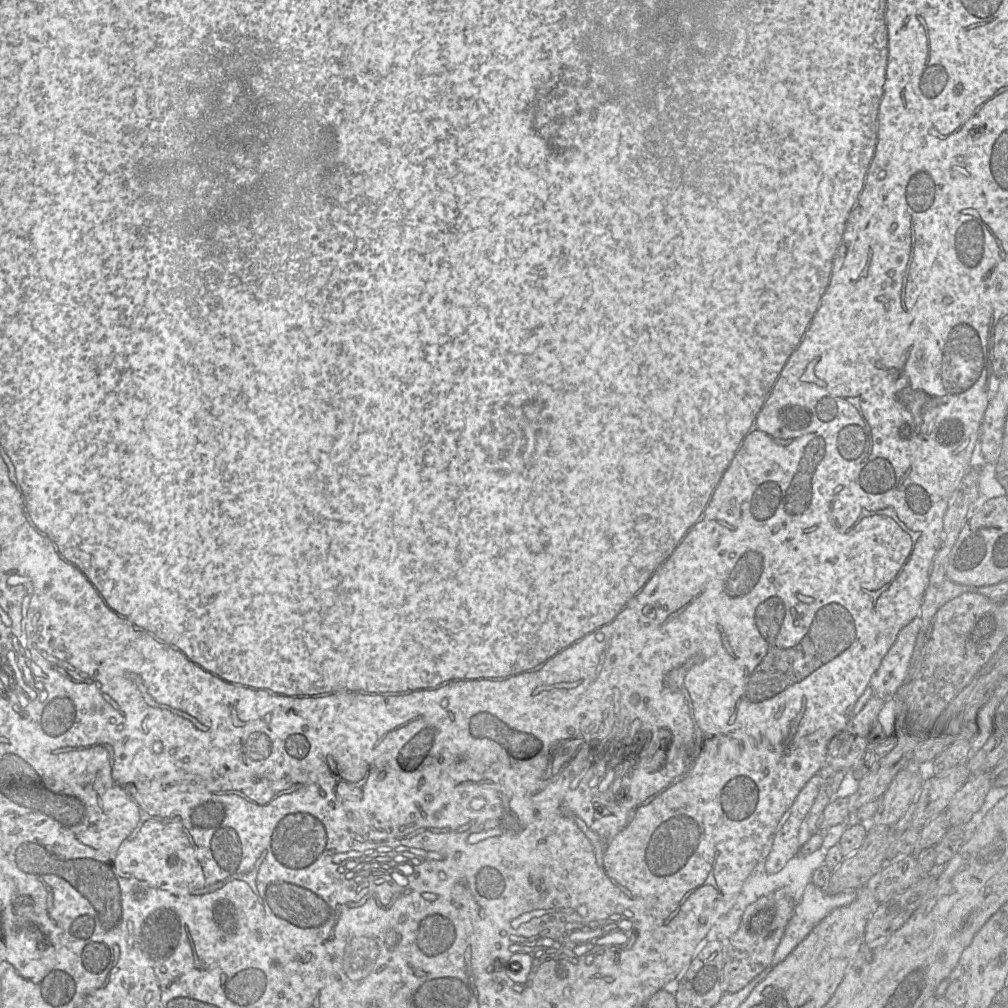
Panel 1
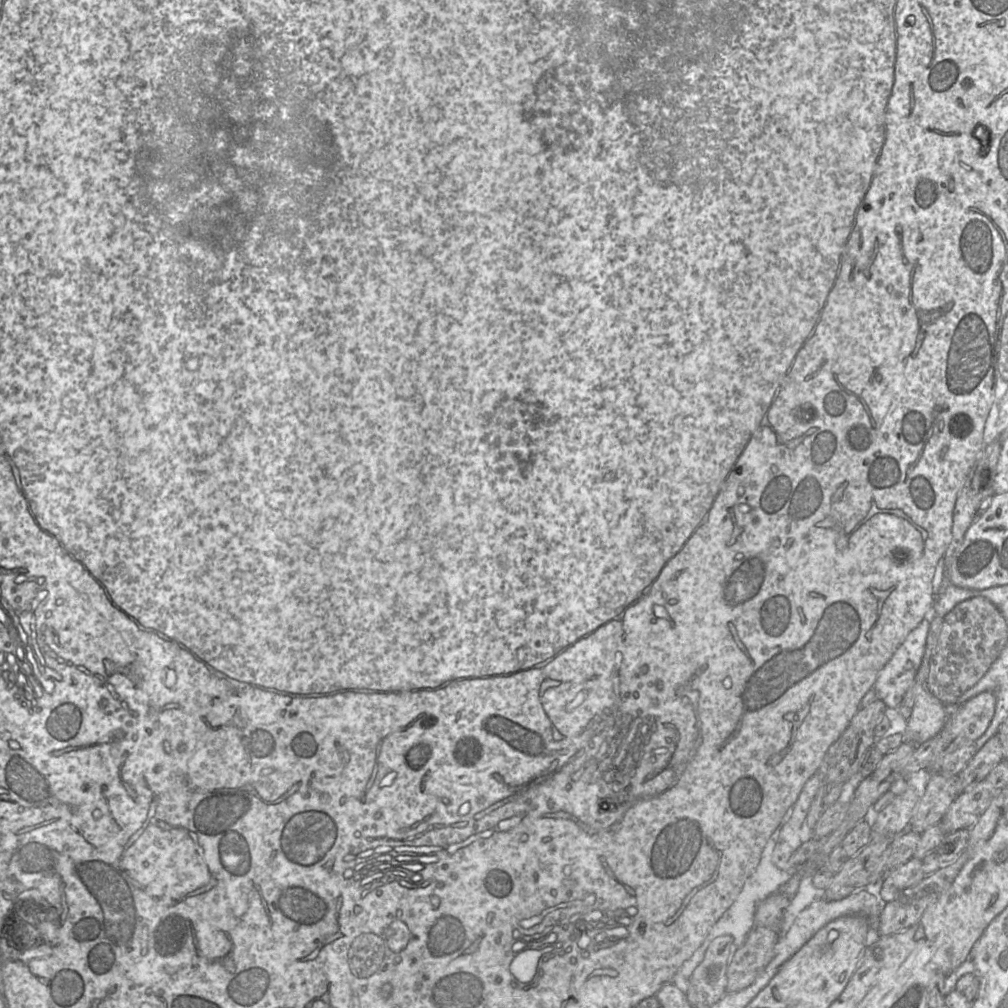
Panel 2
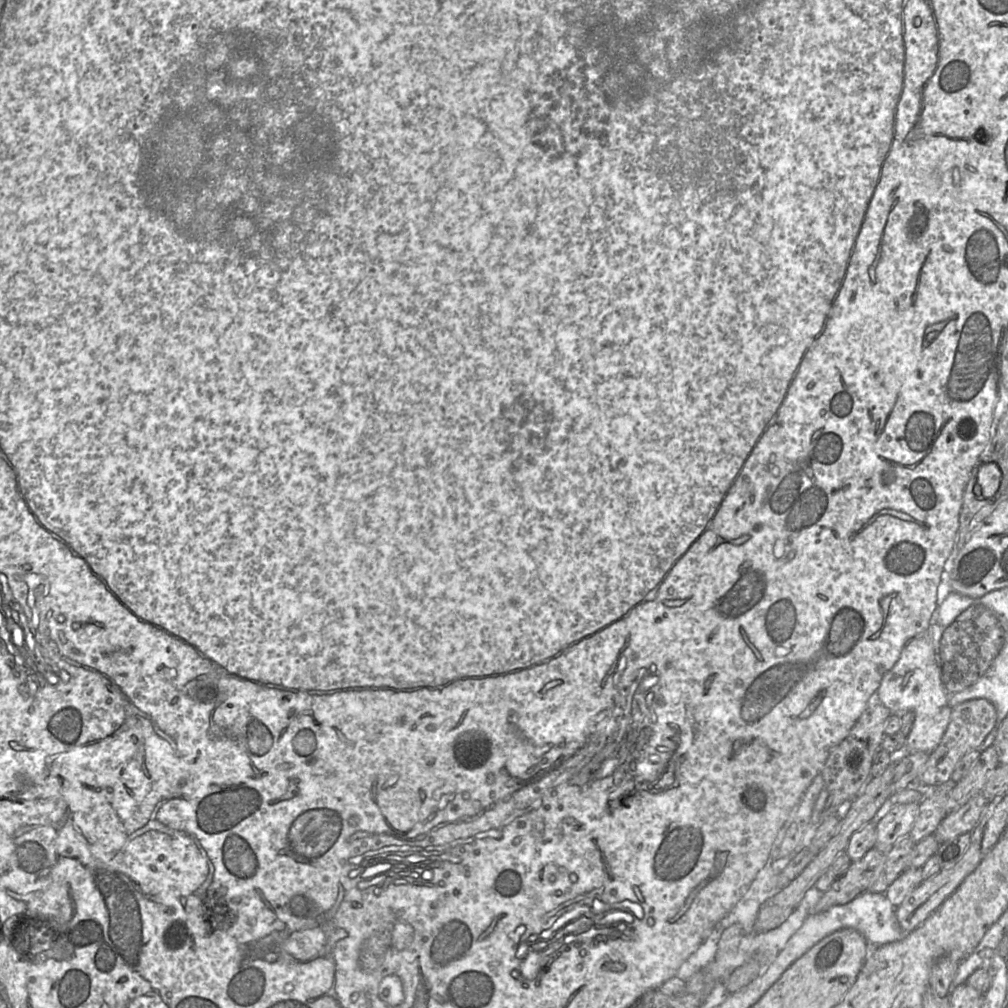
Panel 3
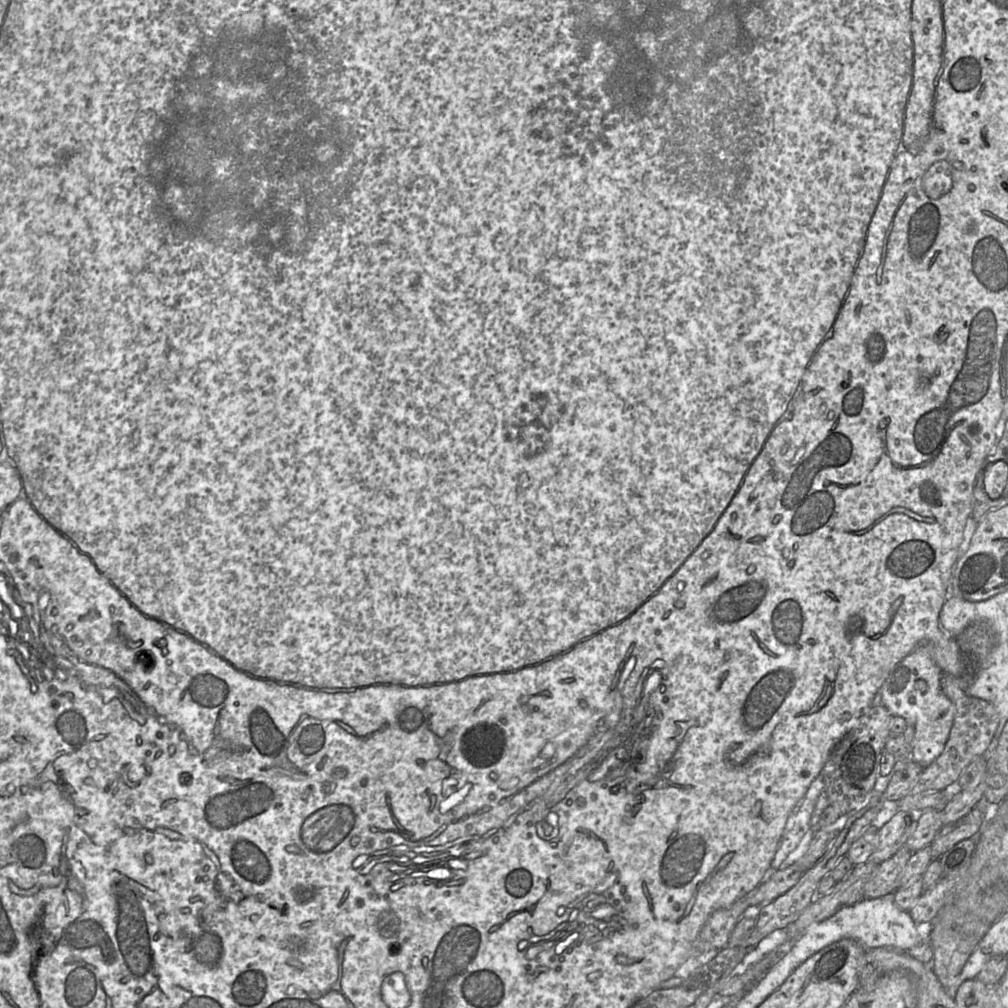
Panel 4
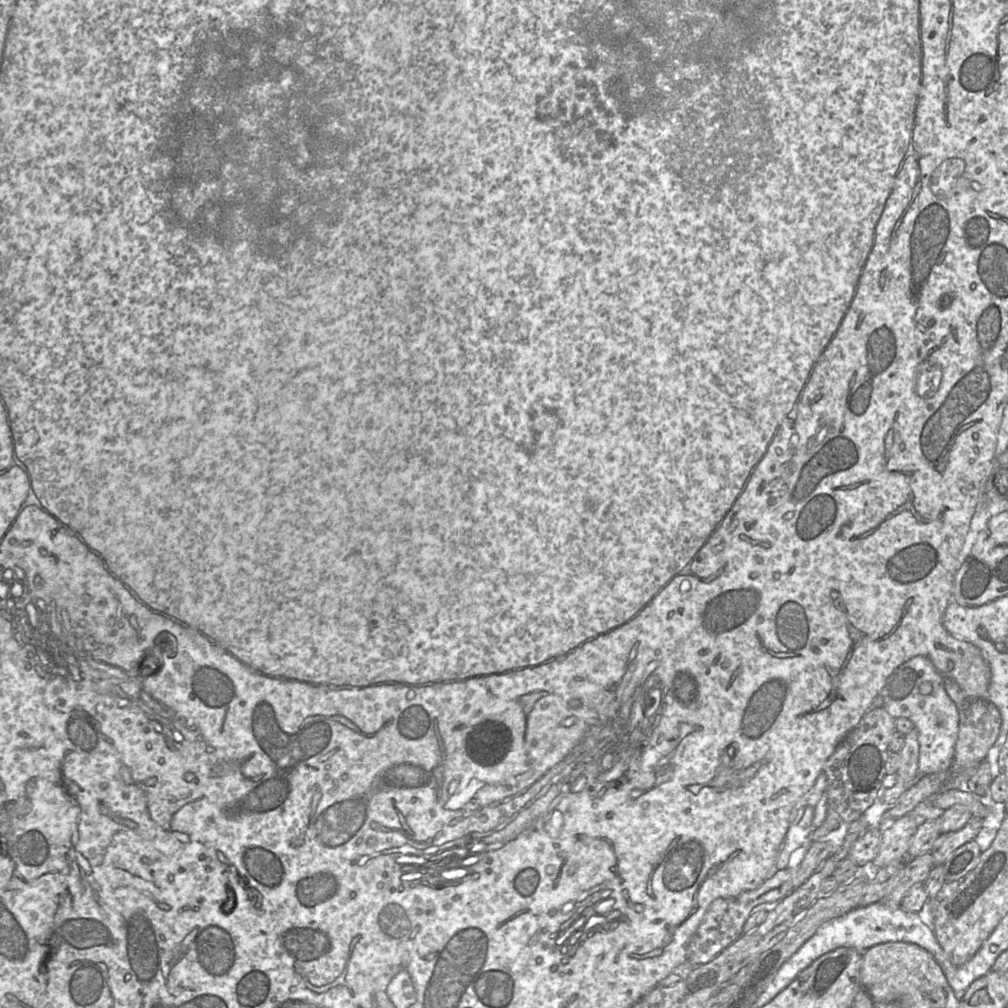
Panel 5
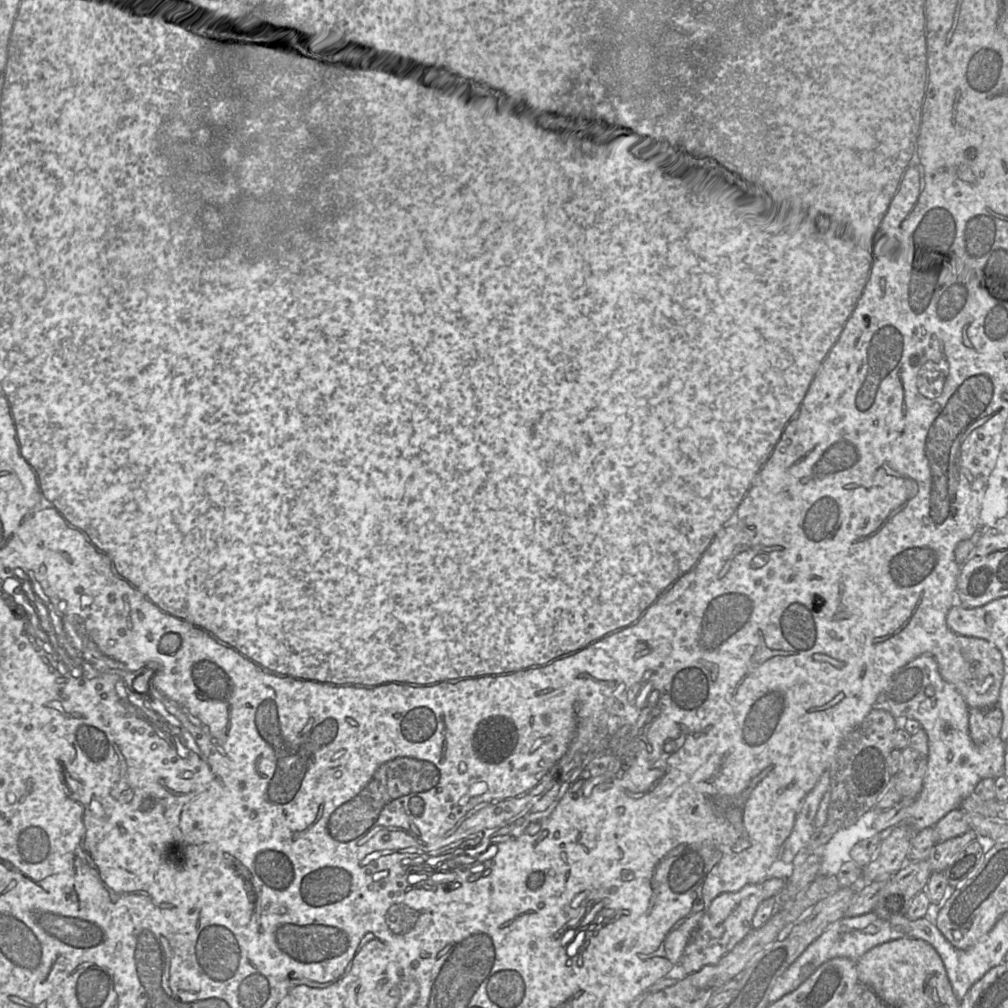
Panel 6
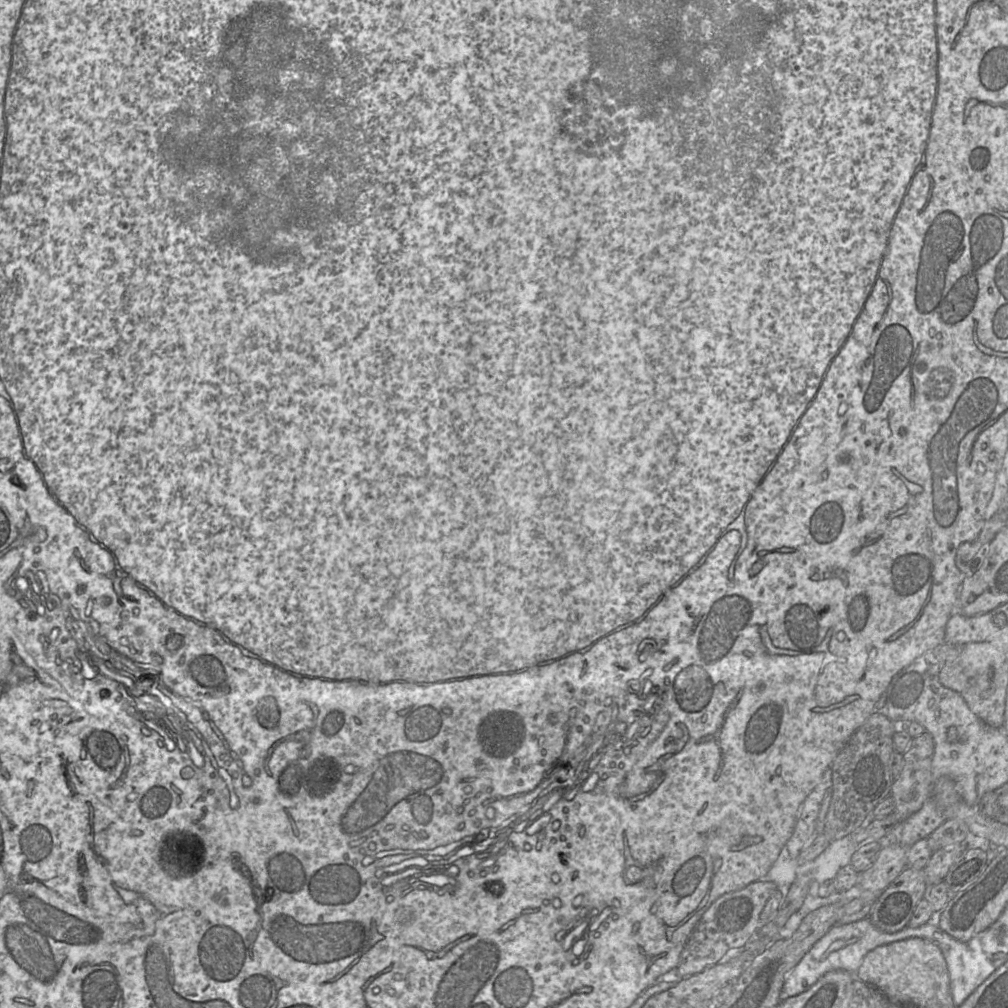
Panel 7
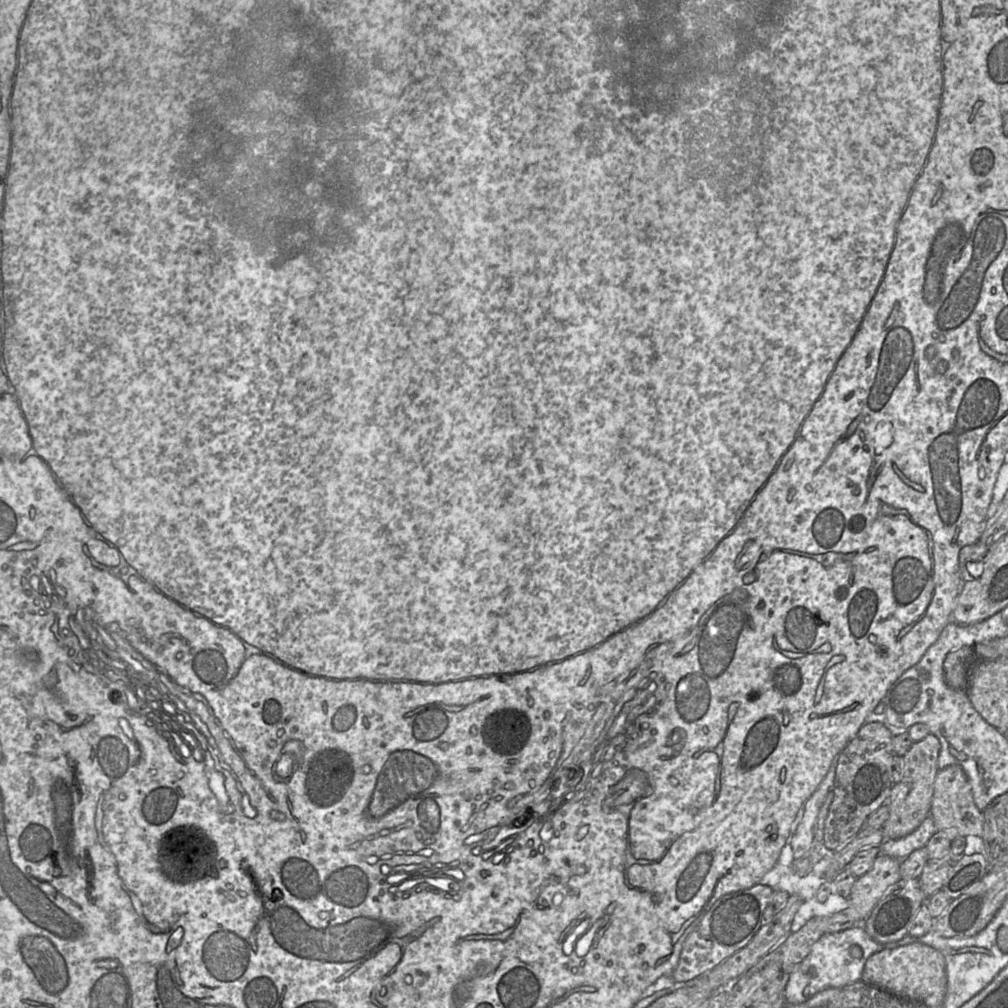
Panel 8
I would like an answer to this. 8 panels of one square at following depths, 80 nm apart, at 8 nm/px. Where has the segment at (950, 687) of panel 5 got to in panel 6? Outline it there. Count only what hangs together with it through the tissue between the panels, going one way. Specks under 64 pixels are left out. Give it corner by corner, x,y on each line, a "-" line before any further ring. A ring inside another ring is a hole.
996,707
969,708
969,734
977,745
1000,736
1002,712

